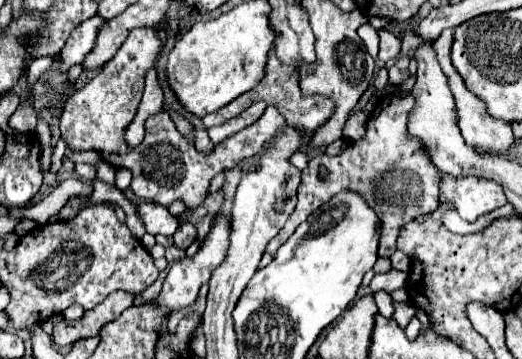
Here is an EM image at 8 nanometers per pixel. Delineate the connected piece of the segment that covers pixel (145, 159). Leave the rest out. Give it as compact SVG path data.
M155 28L131 30L127 40L111 58L111 62L107 62L89 84L85 84L67 100L61 116L61 136L67 140L67 146L77 152L97 150L101 158L109 162L113 168L129 168L133 174L131 190L137 198L161 206L169 206L171 202L181 198L189 208L197 208L207 198L207 186L211 178L223 170L233 168L243 158L257 156L263 150L263 146L275 136L275 130L283 126L285 118L269 106L265 114L259 118L259 122L215 144L213 152L205 156L199 154L193 142L189 142L175 128L167 112L159 112L145 120L143 142L135 148L127 146L123 140L123 130L133 122L137 114L137 106L143 94L145 72L153 66L159 46L161 40L157 38Z

